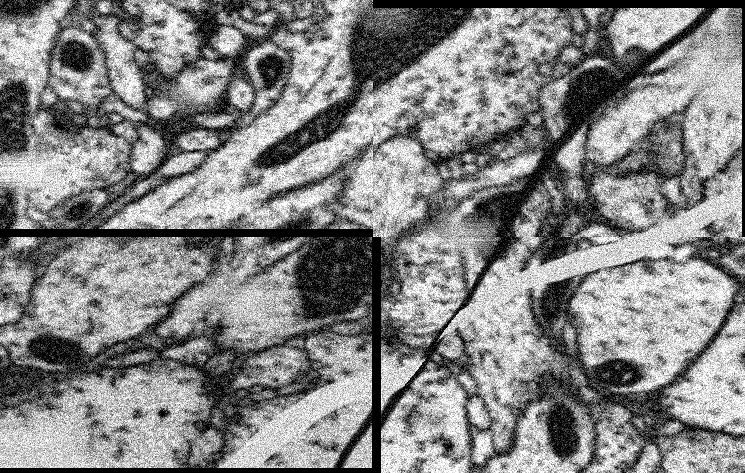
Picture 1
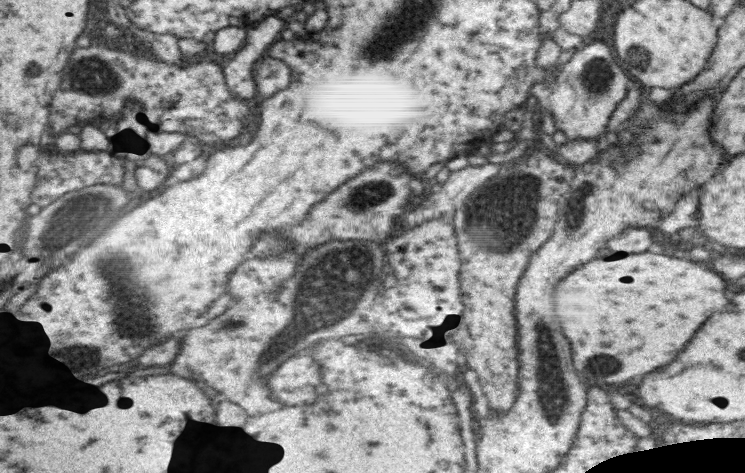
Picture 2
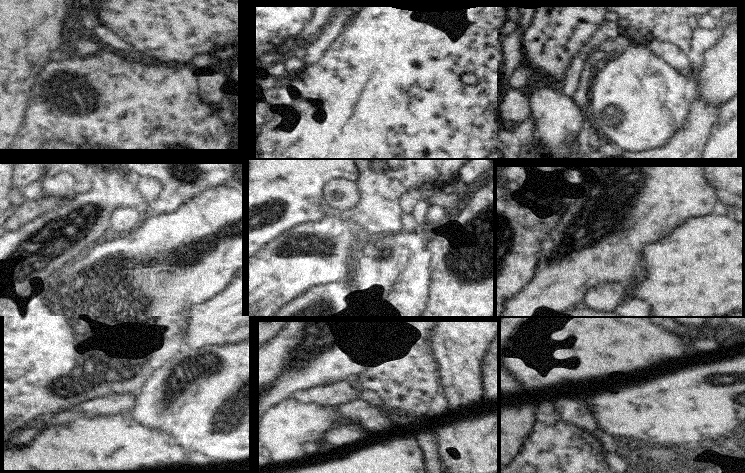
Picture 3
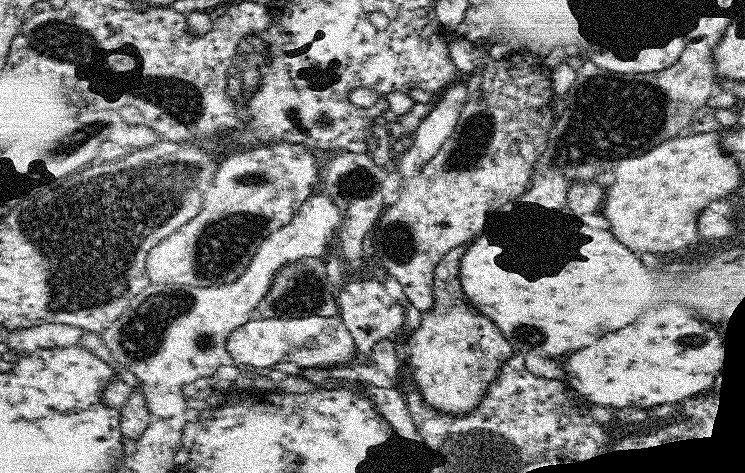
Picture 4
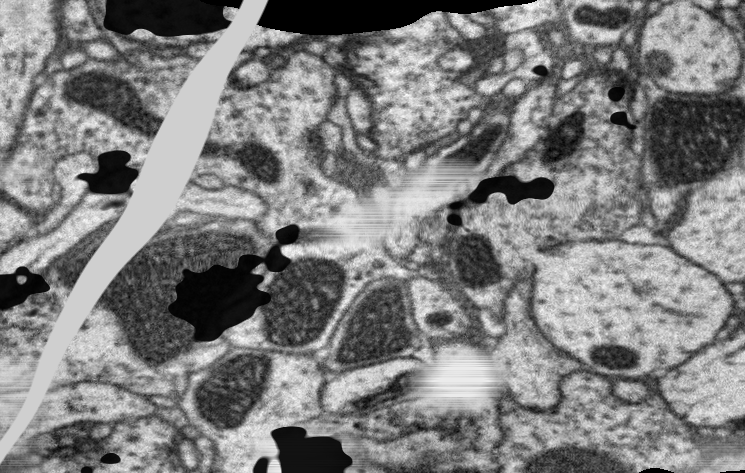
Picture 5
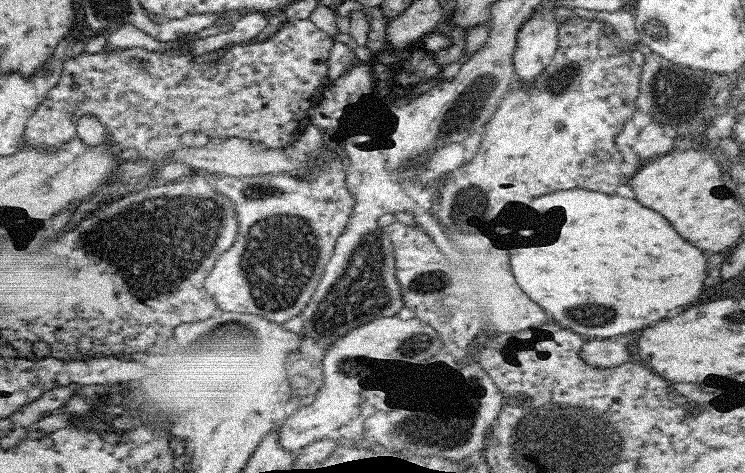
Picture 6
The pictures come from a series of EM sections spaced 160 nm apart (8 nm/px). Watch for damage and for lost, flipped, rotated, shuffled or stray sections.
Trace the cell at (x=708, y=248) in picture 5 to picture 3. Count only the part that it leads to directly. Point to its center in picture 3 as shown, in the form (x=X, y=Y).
(x=710, y=264)

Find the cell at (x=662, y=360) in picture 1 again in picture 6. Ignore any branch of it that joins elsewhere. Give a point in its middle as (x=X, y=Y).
(x=603, y=266)

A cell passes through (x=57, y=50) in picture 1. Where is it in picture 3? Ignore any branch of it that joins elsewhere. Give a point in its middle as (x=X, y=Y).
(x=104, y=103)

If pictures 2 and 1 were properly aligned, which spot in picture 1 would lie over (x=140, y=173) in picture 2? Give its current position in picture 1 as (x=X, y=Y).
(x=139, y=161)

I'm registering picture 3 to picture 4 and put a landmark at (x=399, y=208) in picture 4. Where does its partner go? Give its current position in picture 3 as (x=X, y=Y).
(x=419, y=284)

